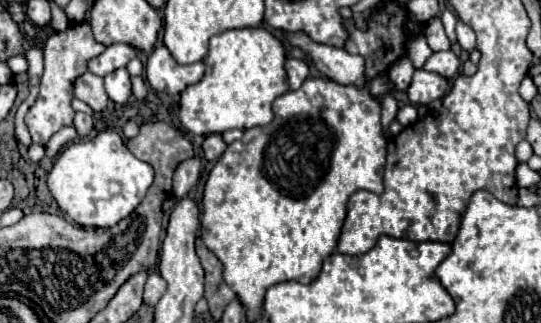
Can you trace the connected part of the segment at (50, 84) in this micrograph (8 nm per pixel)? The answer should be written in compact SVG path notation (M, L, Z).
M88 21L70 25L66 31L60 31L60 33L54 33L48 37L48 41L44 45L44 75L42 75L42 83L40 83L40 95L24 119L34 143L46 145L48 139L54 133L58 133L64 125L72 125L72 121L74 121L74 109L70 105L72 83L78 75L82 75L86 71L86 63L92 57L100 55L104 49L106 49L104 45L100 45L100 43L96 45Z

